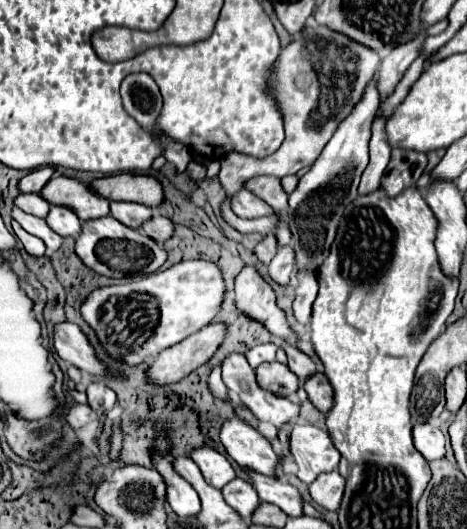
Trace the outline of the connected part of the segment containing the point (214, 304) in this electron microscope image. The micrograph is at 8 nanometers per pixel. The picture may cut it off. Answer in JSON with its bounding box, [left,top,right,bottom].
[81,260,225,366]

